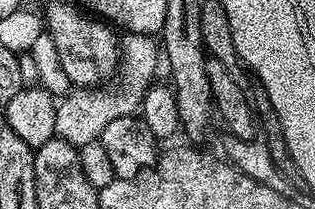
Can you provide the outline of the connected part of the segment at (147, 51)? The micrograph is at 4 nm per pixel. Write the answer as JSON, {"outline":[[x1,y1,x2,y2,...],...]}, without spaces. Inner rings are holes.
{"outline":[[123,32,119,36,119,68,117,78,117,81,119,81,113,93,110,95,95,95,97,92,92,89,71,90,57,104,55,136,79,149,92,141,99,140,104,127,112,120,133,116,141,108,144,95,157,80,156,71,158,65,160,69,161,59,159,42,151,34]]}

